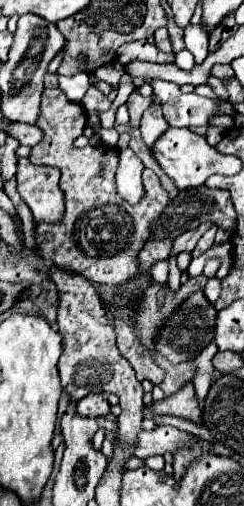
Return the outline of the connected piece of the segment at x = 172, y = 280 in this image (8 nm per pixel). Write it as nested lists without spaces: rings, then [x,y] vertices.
[[[171,256],[168,258],[169,262],[169,289],[175,293],[180,287],[181,271],[177,266],[177,257]]]

